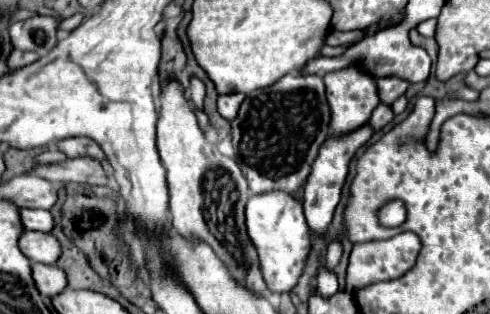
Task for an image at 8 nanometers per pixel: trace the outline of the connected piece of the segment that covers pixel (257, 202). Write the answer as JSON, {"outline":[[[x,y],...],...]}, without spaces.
{"outline":[[[272,190],[264,194],[254,194],[248,200],[244,214],[248,236],[258,252],[260,272],[264,276],[264,282],[268,284],[268,290],[278,294],[290,292],[298,284],[298,278],[302,276],[308,254],[312,250],[310,228],[304,218],[302,202],[286,192]]]}

